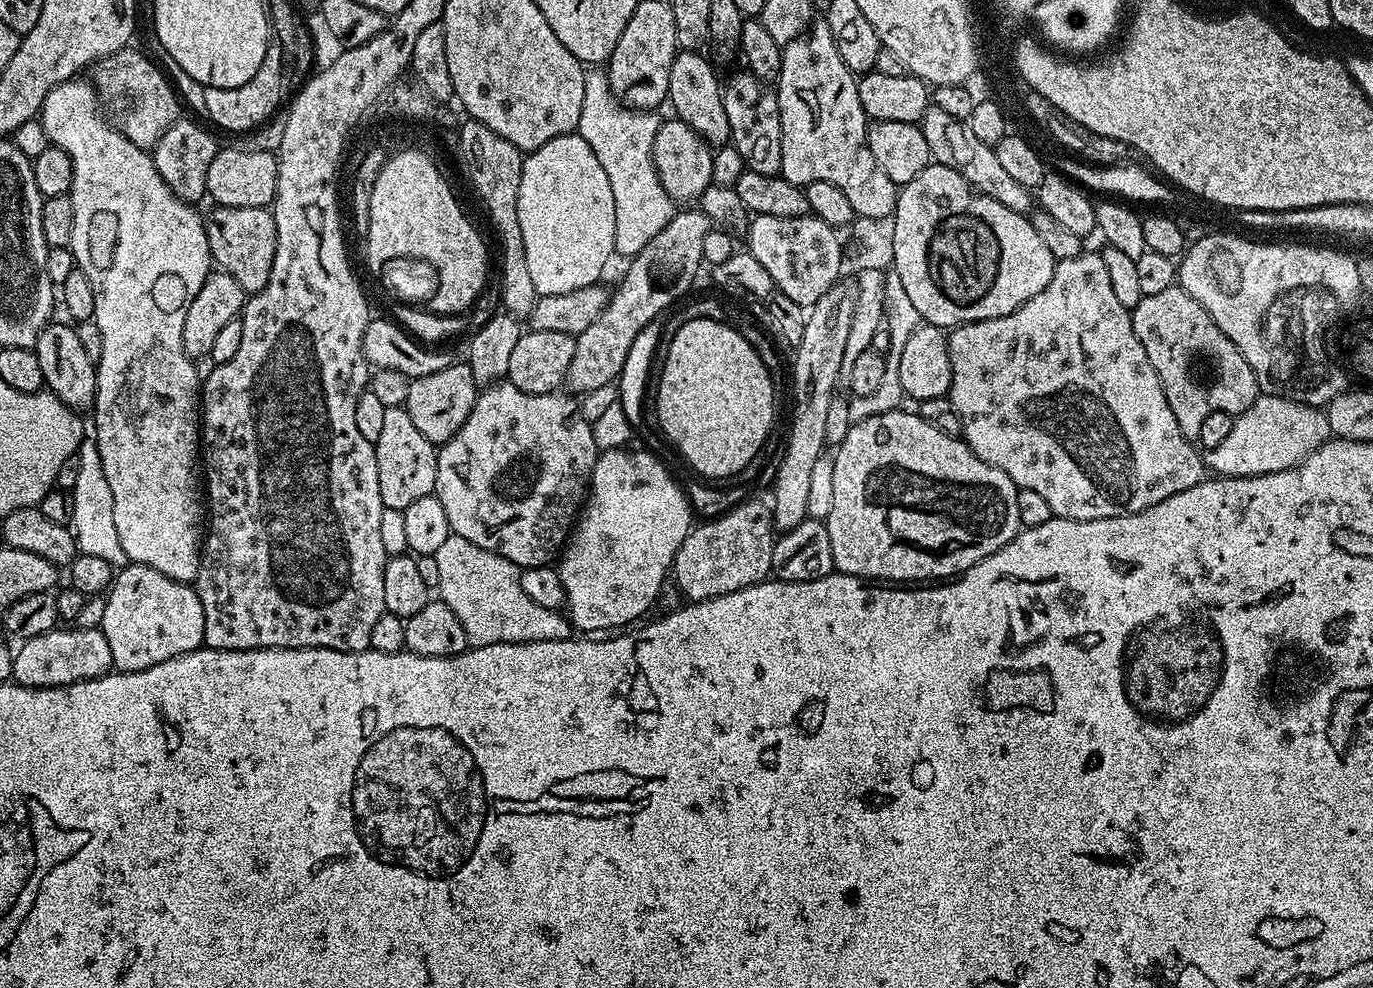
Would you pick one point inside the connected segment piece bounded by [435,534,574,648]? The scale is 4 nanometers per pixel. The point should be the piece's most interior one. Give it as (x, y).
(483, 588)

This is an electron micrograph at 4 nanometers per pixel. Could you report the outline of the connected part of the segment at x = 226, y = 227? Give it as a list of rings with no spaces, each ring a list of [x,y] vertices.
[[[242,206],[241,208],[221,208],[213,207],[212,213],[207,213],[204,229],[206,238],[210,242],[210,254],[213,265],[219,271],[230,274],[238,286],[246,294],[251,294],[262,290],[270,278],[270,268],[274,266],[274,252],[278,246],[278,230],[274,226],[274,218],[268,208],[255,208],[254,206]]]

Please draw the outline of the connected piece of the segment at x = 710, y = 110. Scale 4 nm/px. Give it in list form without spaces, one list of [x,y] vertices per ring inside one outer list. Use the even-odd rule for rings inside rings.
[[[696,50],[677,51],[670,66],[670,86],[667,103],[672,104],[675,119],[686,122],[709,146],[727,145],[731,141],[730,118],[726,118],[722,80],[716,77],[712,64]]]

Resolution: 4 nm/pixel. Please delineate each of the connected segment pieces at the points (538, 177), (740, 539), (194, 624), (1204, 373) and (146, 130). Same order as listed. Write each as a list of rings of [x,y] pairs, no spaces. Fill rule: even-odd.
[[[579,134],[559,136],[546,146],[527,153],[522,166],[522,186],[518,186],[518,222],[522,225],[522,242],[526,246],[526,267],[530,270],[530,278],[534,282],[537,296],[546,294],[570,294],[574,290],[582,290],[582,286],[590,286],[601,279],[608,259],[613,259],[616,247],[614,246],[614,193],[610,191],[610,182],[606,179],[606,170],[594,158],[594,150],[590,150],[590,142],[586,142]]]
[[[745,499],[724,516],[700,522],[689,531],[682,542],[678,554],[672,559],[671,575],[676,576],[676,584],[688,602],[711,600],[714,596],[730,594],[743,588],[749,588],[760,581],[769,579],[772,570],[772,546],[774,543],[774,525],[772,510],[767,503],[760,500]]]
[[[129,562],[115,573],[112,586],[106,593],[106,614],[99,629],[106,634],[106,642],[110,642],[113,669],[118,672],[141,672],[150,666],[158,666],[158,662],[178,658],[203,645],[202,602],[192,584],[166,578],[166,574],[158,574],[158,570],[150,566]]]
[[[1174,286],[1159,294],[1144,296],[1138,306],[1131,309],[1131,314],[1134,334],[1138,334],[1138,342],[1142,342],[1142,350],[1146,350],[1150,366],[1154,366],[1162,382],[1166,402],[1170,402],[1170,410],[1174,410],[1174,418],[1178,418],[1178,430],[1182,430],[1188,441],[1198,441],[1198,429],[1208,415],[1229,412],[1235,418],[1256,401],[1256,375],[1254,370],[1250,370],[1250,362],[1246,362],[1238,346],[1234,346],[1234,342],[1230,342],[1230,338],[1226,338],[1226,334],[1218,330],[1214,318],[1210,318],[1208,311],[1197,300],[1190,298],[1184,288]]]
[[[122,48],[95,61],[90,68],[90,83],[96,89],[96,99],[100,101],[108,123],[126,138],[130,138],[134,146],[151,150],[181,115],[180,104],[176,101],[178,92],[170,83],[169,77],[159,68],[160,73],[142,53],[135,52],[134,48]]]

